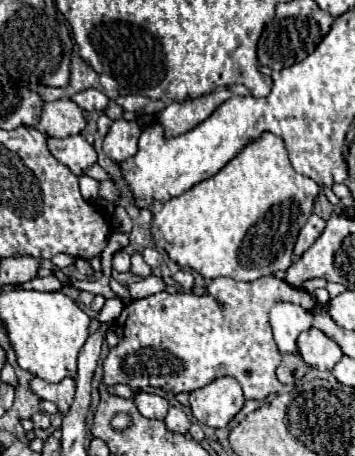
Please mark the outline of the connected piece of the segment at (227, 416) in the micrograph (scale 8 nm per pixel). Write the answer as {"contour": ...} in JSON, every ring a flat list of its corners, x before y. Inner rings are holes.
{"contour":[[220,376,216,380,212,380,210,384,206,384,204,388,198,388,198,390,190,392,190,408,192,408,194,418,200,424,206,424,206,426,212,426,212,428,224,428,224,426,228,426,228,422,244,406,244,400,246,398,242,394,242,388,236,382,236,378,232,378,232,376]]}

